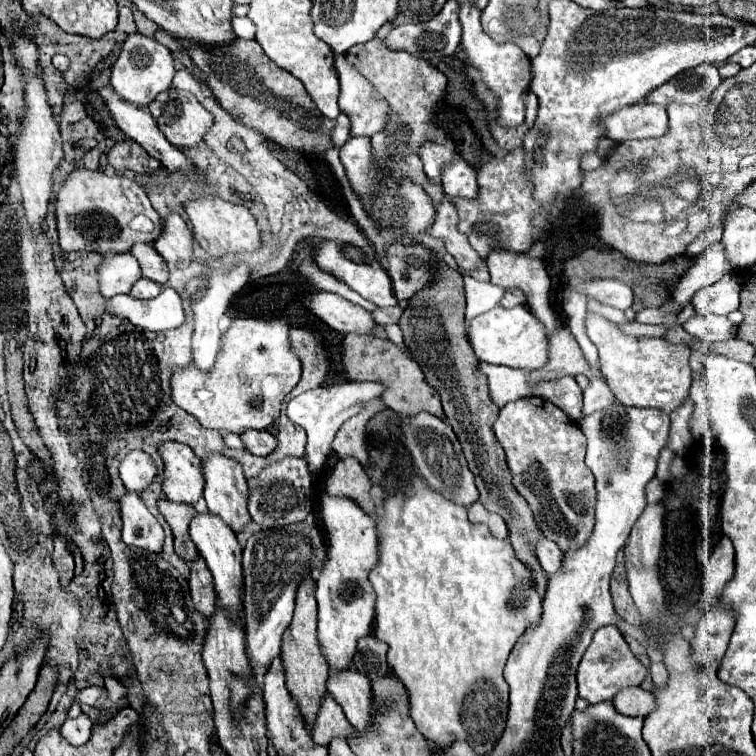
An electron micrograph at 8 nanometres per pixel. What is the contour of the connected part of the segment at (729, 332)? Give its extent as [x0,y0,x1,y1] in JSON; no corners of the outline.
[684,315,736,343]

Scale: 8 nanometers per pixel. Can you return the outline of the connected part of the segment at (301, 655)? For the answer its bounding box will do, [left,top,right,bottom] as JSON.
[282,577,328,723]

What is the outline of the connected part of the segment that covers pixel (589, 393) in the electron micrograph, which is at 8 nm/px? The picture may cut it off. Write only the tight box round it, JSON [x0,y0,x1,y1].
[582,375,616,415]

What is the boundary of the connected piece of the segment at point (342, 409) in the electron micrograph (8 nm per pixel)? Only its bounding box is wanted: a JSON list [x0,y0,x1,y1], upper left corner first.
[286,381,382,473]

